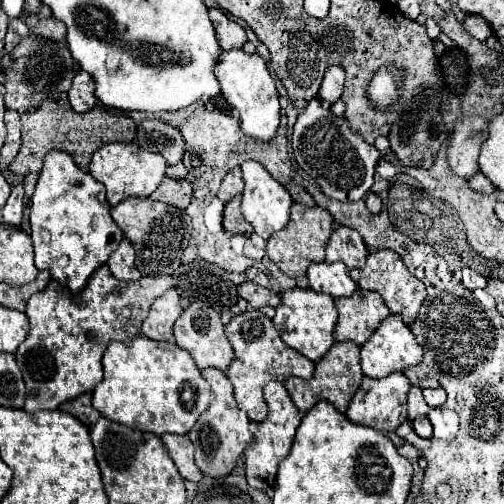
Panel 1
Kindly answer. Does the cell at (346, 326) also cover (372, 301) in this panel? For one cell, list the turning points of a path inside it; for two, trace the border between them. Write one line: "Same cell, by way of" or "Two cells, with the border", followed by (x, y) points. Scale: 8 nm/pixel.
Same cell, by way of (363, 317)

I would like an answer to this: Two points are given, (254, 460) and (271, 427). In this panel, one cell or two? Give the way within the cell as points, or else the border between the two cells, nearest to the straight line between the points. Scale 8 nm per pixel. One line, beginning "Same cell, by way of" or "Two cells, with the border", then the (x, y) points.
Same cell, by way of (259, 460), (266, 433)

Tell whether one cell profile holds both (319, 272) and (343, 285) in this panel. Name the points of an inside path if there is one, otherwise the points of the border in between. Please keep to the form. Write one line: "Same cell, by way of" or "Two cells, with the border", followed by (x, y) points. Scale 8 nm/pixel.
Same cell, by way of (332, 279)

